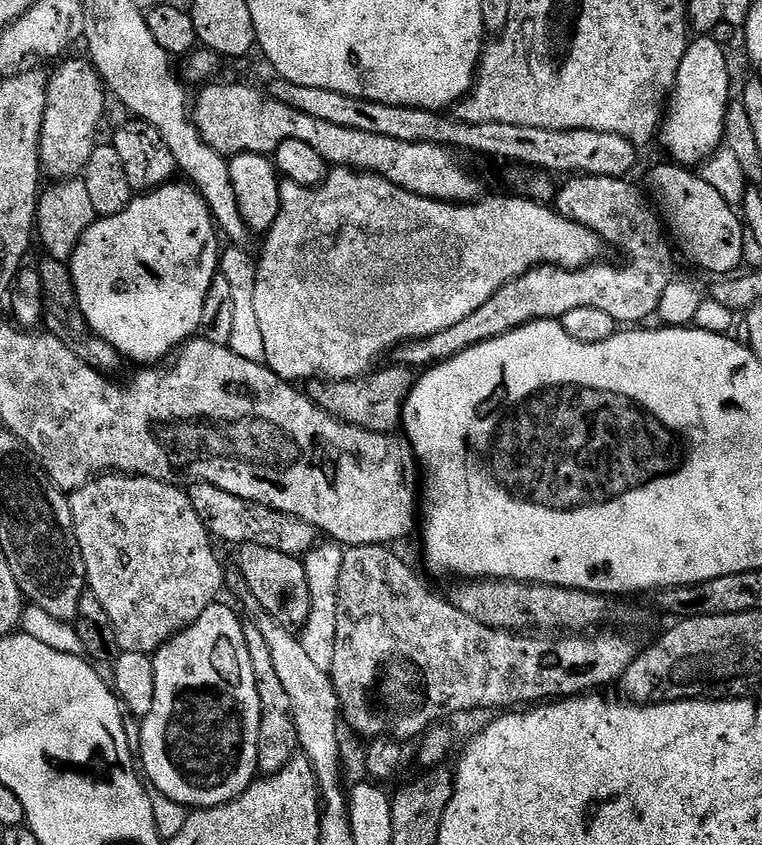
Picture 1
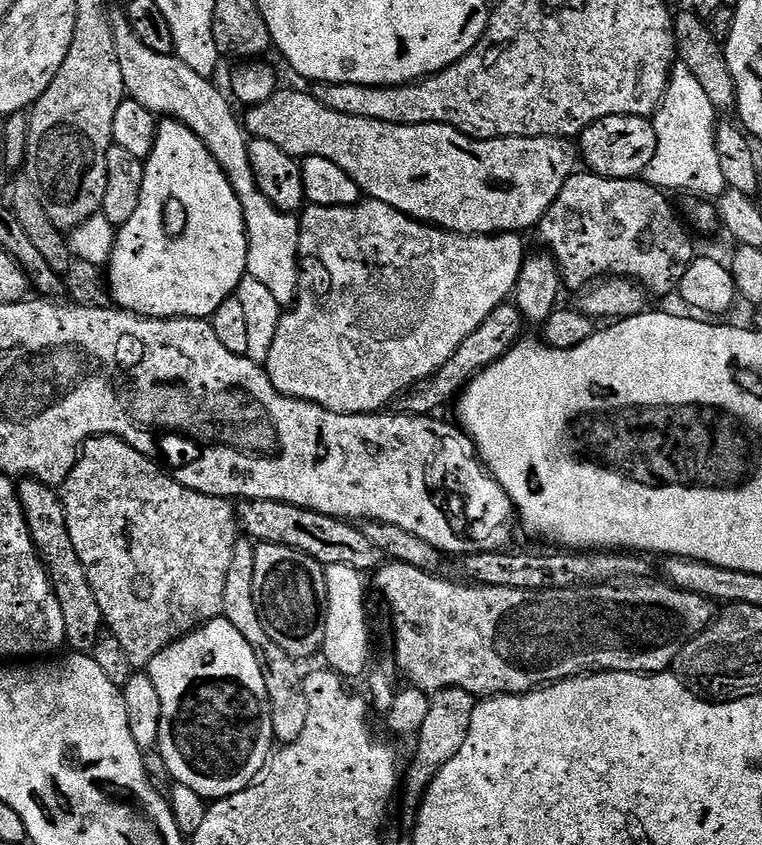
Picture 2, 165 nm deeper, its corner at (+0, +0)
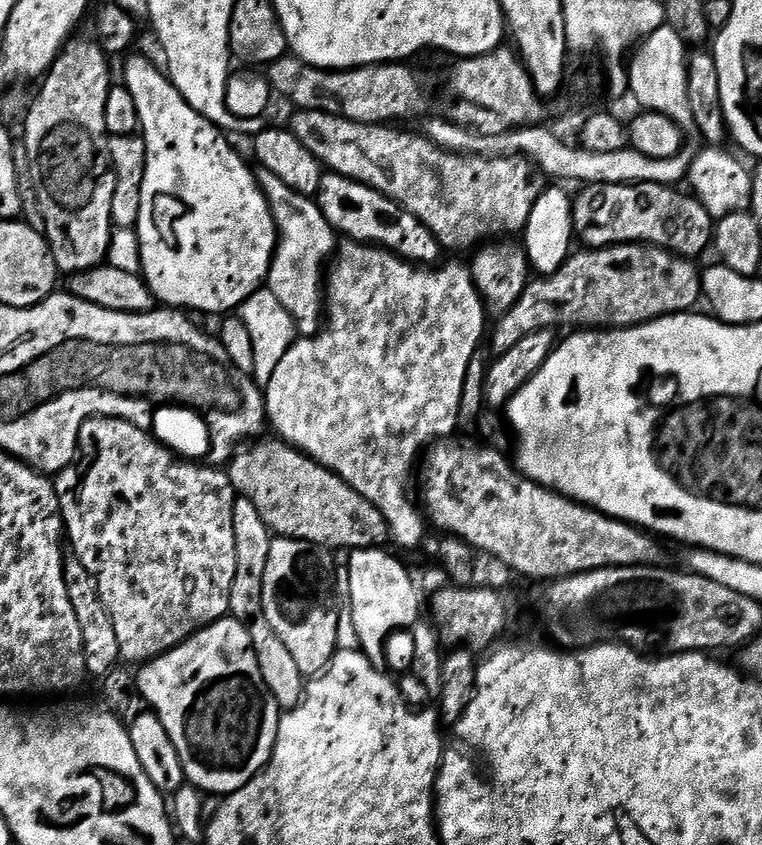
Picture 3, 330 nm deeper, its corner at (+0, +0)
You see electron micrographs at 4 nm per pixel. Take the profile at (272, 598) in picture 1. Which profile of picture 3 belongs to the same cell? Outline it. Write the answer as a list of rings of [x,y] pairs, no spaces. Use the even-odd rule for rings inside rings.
[[[273,539],[270,558],[266,558],[266,574],[262,578],[262,606],[266,622],[270,622],[270,630],[278,634],[282,646],[286,646],[290,652],[290,658],[294,658],[294,666],[298,666],[305,678],[319,676],[338,651],[338,622],[342,605],[336,601],[336,572],[324,556],[327,555],[315,544],[301,540]]]

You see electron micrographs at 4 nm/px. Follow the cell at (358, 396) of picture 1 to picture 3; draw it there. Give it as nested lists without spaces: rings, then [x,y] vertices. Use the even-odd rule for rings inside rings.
[[[614,244],[611,248],[589,248],[587,250],[573,251],[568,260],[562,267],[552,276],[533,279],[525,286],[521,297],[514,302],[514,306],[507,313],[500,316],[495,321],[496,325],[491,325],[490,338],[492,334],[492,353],[493,357],[506,354],[506,350],[511,350],[517,342],[522,342],[522,338],[526,338],[526,334],[534,334],[543,328],[550,328],[553,330],[561,330],[560,328],[568,328],[564,330],[611,330],[614,328],[633,328],[635,324],[645,324],[651,320],[657,320],[663,316],[673,316],[679,312],[691,312],[697,306],[696,303],[701,303],[702,289],[700,287],[700,278],[702,275],[701,269],[695,268],[691,259],[683,256],[677,256],[673,253],[667,252],[665,248],[658,248],[655,246],[645,246],[643,244]]]

